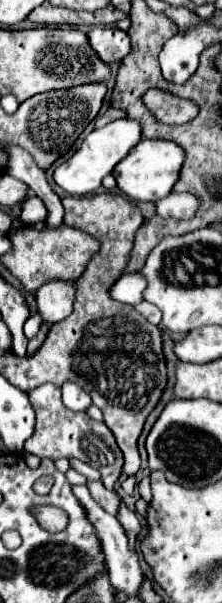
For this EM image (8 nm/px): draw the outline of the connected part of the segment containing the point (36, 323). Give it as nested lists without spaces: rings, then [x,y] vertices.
[[[34,313],[34,315],[24,323],[24,335],[26,335],[28,339],[34,339],[38,331],[40,331],[40,315]]]

